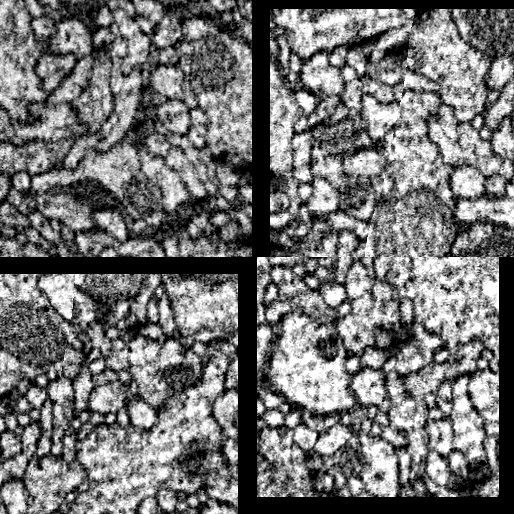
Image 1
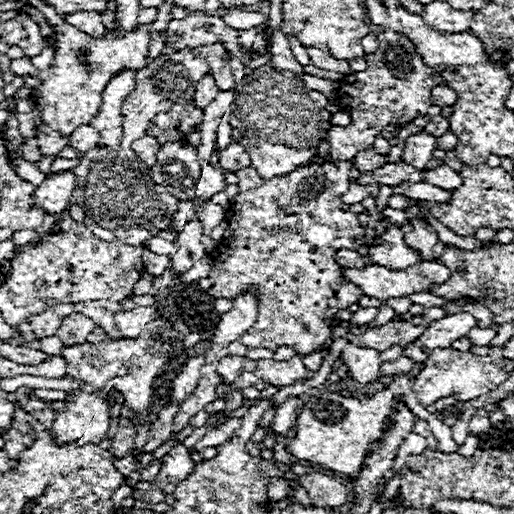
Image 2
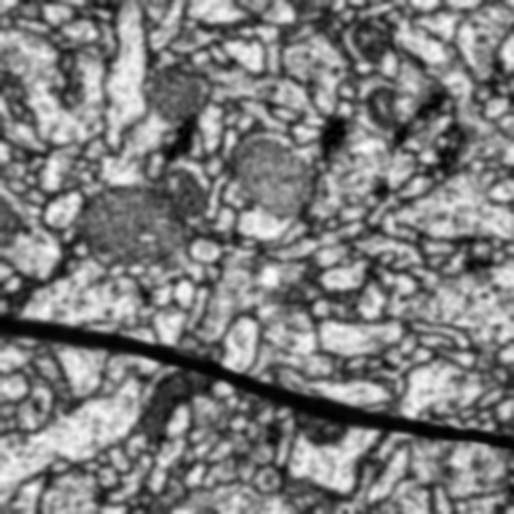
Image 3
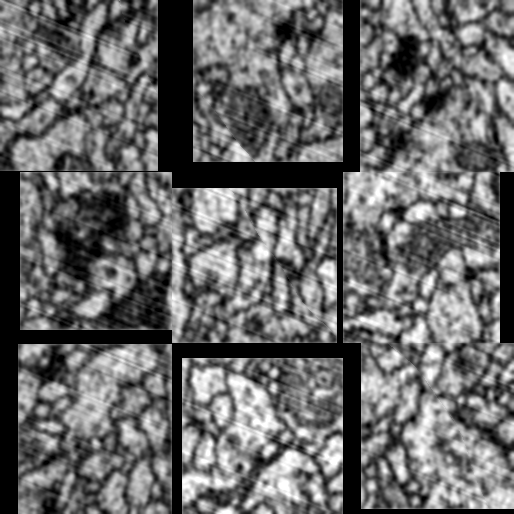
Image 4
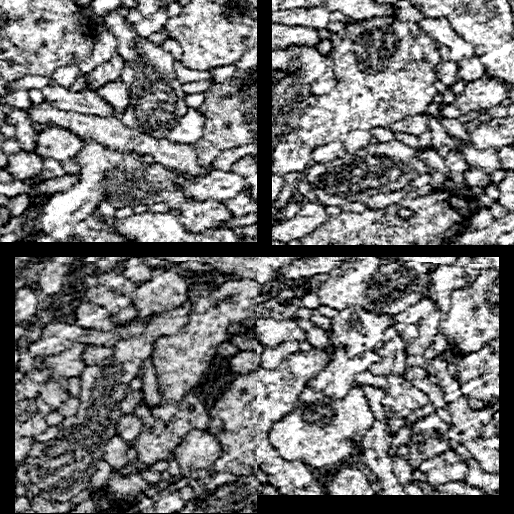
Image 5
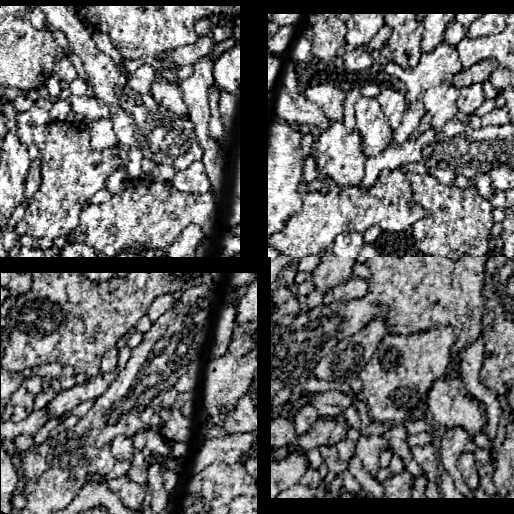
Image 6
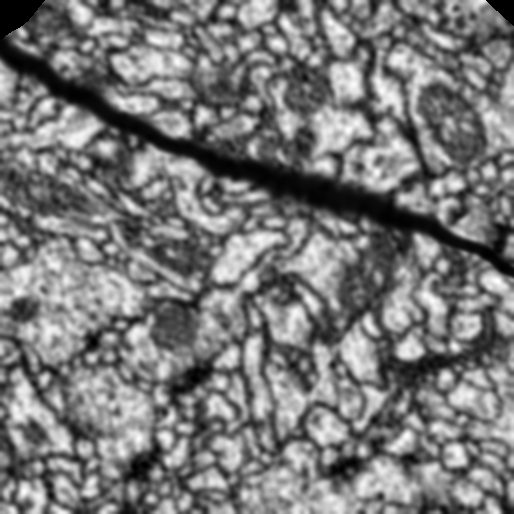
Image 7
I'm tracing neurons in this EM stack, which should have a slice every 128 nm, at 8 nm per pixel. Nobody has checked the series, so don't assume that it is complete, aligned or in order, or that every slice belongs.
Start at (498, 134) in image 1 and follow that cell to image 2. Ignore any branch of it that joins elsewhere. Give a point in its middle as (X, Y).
(195, 32)

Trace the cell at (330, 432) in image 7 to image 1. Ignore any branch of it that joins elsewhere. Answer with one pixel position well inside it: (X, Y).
(322, 80)

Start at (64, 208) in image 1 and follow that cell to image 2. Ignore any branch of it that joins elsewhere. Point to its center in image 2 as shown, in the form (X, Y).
(163, 428)

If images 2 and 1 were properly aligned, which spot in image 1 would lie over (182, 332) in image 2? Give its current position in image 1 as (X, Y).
(144, 203)

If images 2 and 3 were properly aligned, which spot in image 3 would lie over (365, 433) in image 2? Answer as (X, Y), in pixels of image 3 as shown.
(363, 453)

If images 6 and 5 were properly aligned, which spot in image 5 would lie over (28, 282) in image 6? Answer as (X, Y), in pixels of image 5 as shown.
(353, 21)

